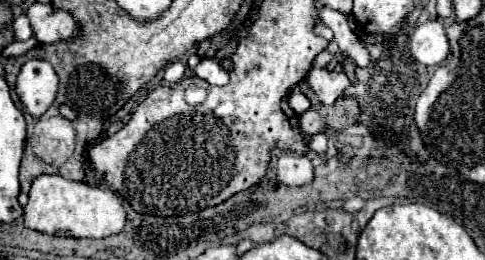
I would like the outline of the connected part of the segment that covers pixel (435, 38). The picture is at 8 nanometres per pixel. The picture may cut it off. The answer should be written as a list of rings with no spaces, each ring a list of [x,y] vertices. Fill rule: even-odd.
[[[433,19],[417,25],[411,35],[411,53],[423,65],[439,65],[449,55],[449,41],[441,21]]]

